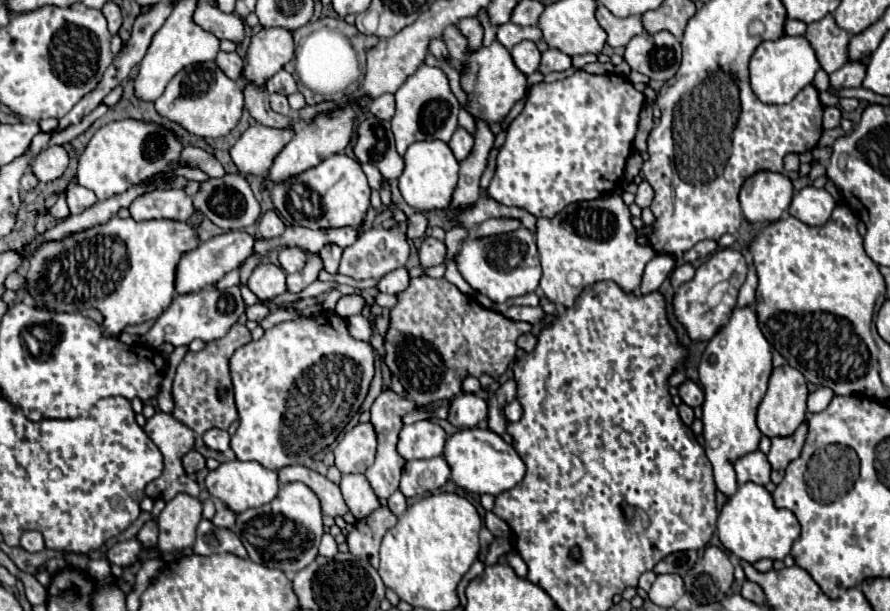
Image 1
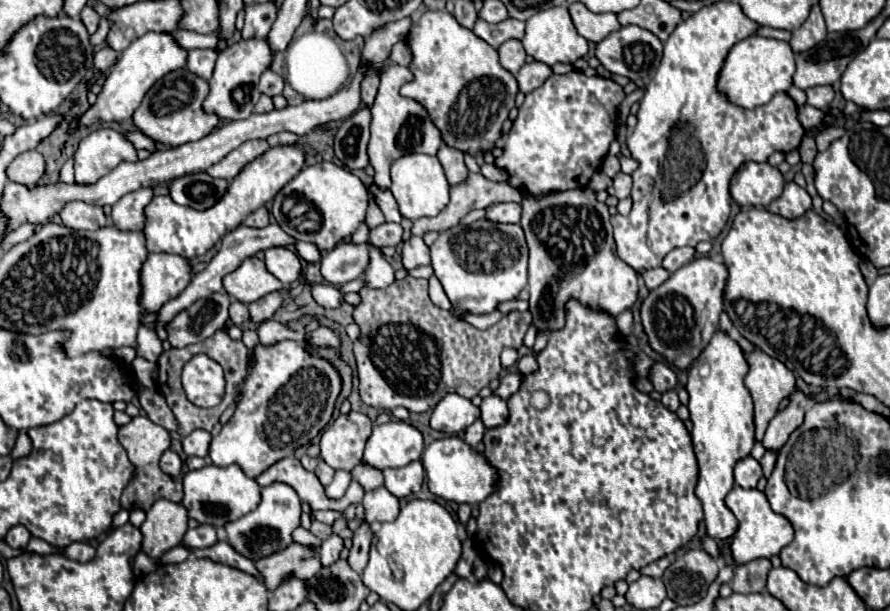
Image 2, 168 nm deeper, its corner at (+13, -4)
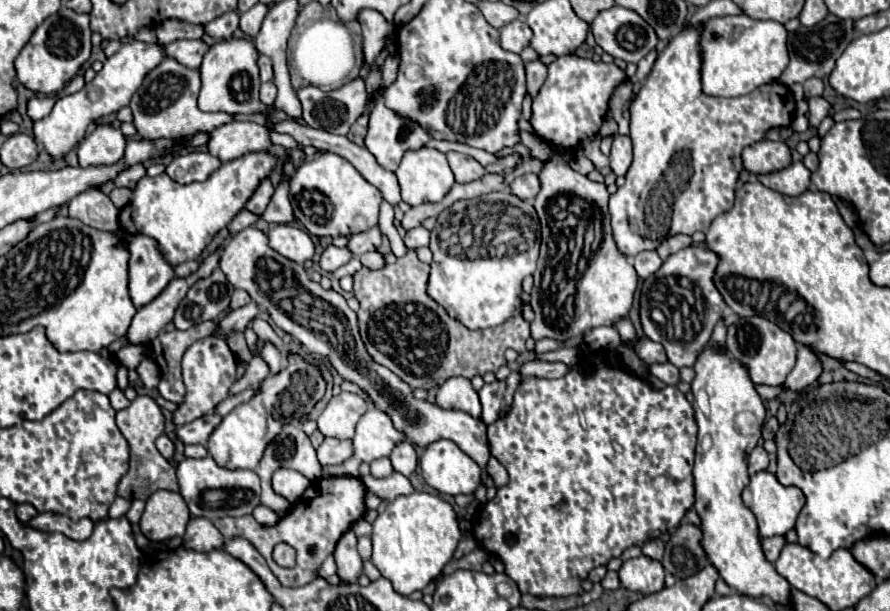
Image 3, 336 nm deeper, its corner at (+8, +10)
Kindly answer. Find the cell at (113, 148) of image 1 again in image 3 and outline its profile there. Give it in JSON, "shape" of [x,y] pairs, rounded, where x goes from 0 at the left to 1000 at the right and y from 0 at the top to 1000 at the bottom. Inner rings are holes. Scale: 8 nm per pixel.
{"shape":[[[110,203],[101,226],[94,226],[88,239],[88,265],[92,272],[128,268],[137,259],[142,242],[142,226],[135,209],[126,203]]]}

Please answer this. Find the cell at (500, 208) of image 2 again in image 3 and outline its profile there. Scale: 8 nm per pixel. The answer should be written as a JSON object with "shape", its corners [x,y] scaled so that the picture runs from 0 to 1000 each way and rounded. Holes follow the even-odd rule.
{"shape":[[[589,285],[578,291],[578,298],[573,301],[573,318],[582,321],[584,327],[598,331],[604,318],[604,288],[602,285]]]}

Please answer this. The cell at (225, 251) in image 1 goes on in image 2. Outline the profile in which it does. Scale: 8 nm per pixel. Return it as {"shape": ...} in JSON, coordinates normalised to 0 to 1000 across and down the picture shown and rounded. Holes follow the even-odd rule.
{"shape":[[[167,416],[158,435],[158,511],[176,511],[215,462],[215,435],[199,416]]]}

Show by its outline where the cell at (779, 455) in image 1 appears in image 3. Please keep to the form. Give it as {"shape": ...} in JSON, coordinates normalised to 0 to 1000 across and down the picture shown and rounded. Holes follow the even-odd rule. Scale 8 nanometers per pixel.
{"shape":[[[897,566],[897,589],[890,609],[883,619],[883,638],[890,642],[903,642],[919,628],[919,615],[924,612],[924,599],[917,579],[910,579],[906,566]]]}

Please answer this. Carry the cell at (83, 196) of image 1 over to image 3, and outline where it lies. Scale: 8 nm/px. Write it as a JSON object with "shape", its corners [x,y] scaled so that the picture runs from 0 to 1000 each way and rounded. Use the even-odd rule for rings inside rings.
{"shape":[[[101,311],[97,318],[88,318],[76,334],[79,354],[106,370],[110,376],[133,376],[135,373],[135,344],[128,337],[124,321],[115,311]]]}

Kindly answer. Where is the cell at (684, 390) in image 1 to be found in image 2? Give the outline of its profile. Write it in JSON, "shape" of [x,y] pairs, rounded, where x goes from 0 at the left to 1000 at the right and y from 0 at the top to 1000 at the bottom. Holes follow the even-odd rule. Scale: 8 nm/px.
{"shape":[[[736,592],[729,606],[729,622],[734,628],[734,635],[738,642],[747,642],[747,638],[754,638],[761,632],[761,615],[756,609],[756,602],[752,602],[749,596],[745,592]]]}

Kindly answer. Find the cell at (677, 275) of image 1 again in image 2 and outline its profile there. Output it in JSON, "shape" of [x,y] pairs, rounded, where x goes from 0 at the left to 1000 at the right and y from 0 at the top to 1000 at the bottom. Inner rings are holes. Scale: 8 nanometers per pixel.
{"shape":[[[731,439],[731,442],[725,442],[722,448],[720,448],[720,455],[722,455],[722,462],[725,462],[725,468],[729,471],[729,475],[734,475],[734,471],[738,471],[738,468],[743,468],[749,455],[752,455],[752,445],[747,442],[747,439]]]}

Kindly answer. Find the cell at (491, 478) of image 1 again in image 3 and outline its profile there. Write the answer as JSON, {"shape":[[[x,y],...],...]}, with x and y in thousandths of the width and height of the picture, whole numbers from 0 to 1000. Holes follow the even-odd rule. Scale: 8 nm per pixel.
{"shape":[[[508,720],[485,723],[474,750],[472,766],[476,786],[494,809],[530,809],[542,792],[544,769],[521,743]]]}

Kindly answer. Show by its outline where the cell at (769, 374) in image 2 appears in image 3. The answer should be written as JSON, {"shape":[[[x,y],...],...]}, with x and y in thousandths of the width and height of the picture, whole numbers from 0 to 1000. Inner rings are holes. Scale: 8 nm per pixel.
{"shape":[[[834,520],[829,530],[820,534],[816,566],[822,586],[840,599],[847,628],[879,632],[894,596],[894,560],[888,553],[885,543],[876,540],[867,527],[861,527],[858,520]]]}

